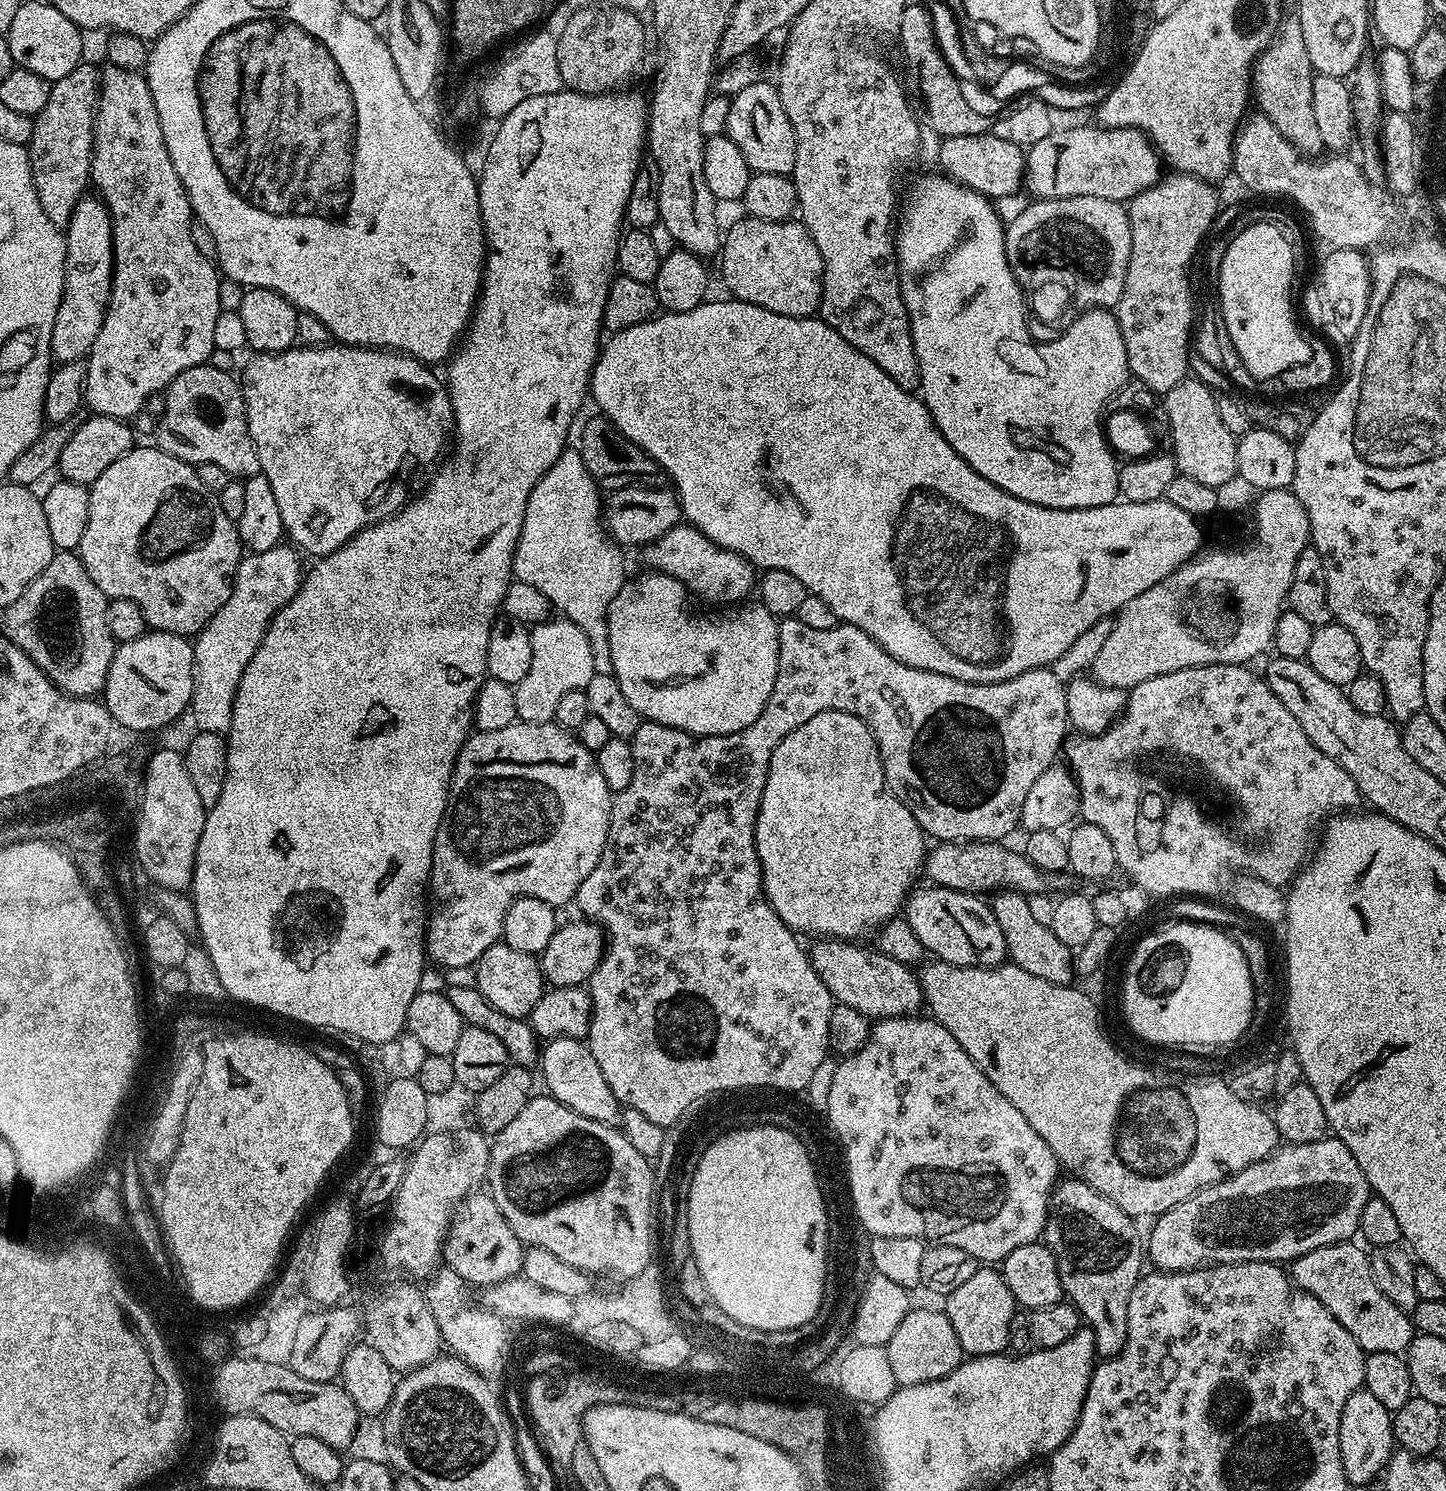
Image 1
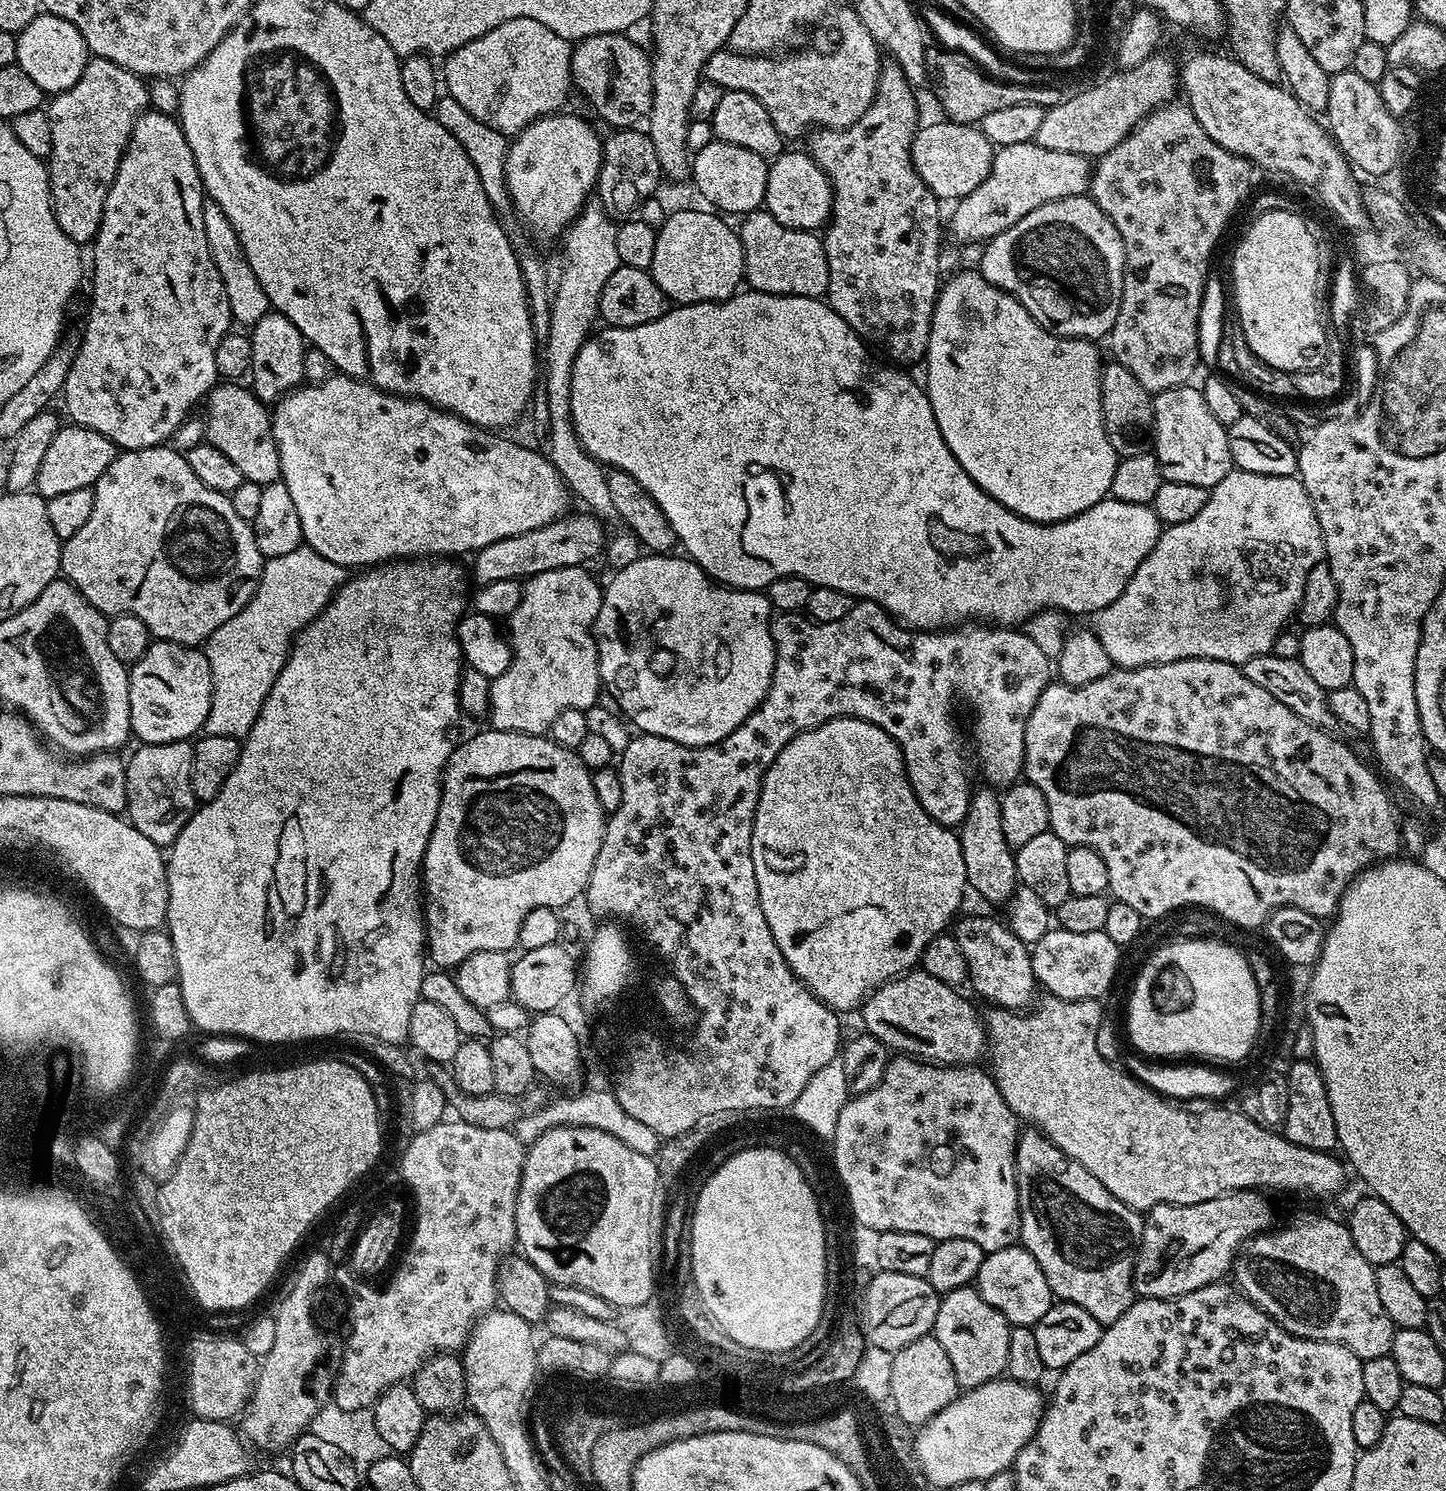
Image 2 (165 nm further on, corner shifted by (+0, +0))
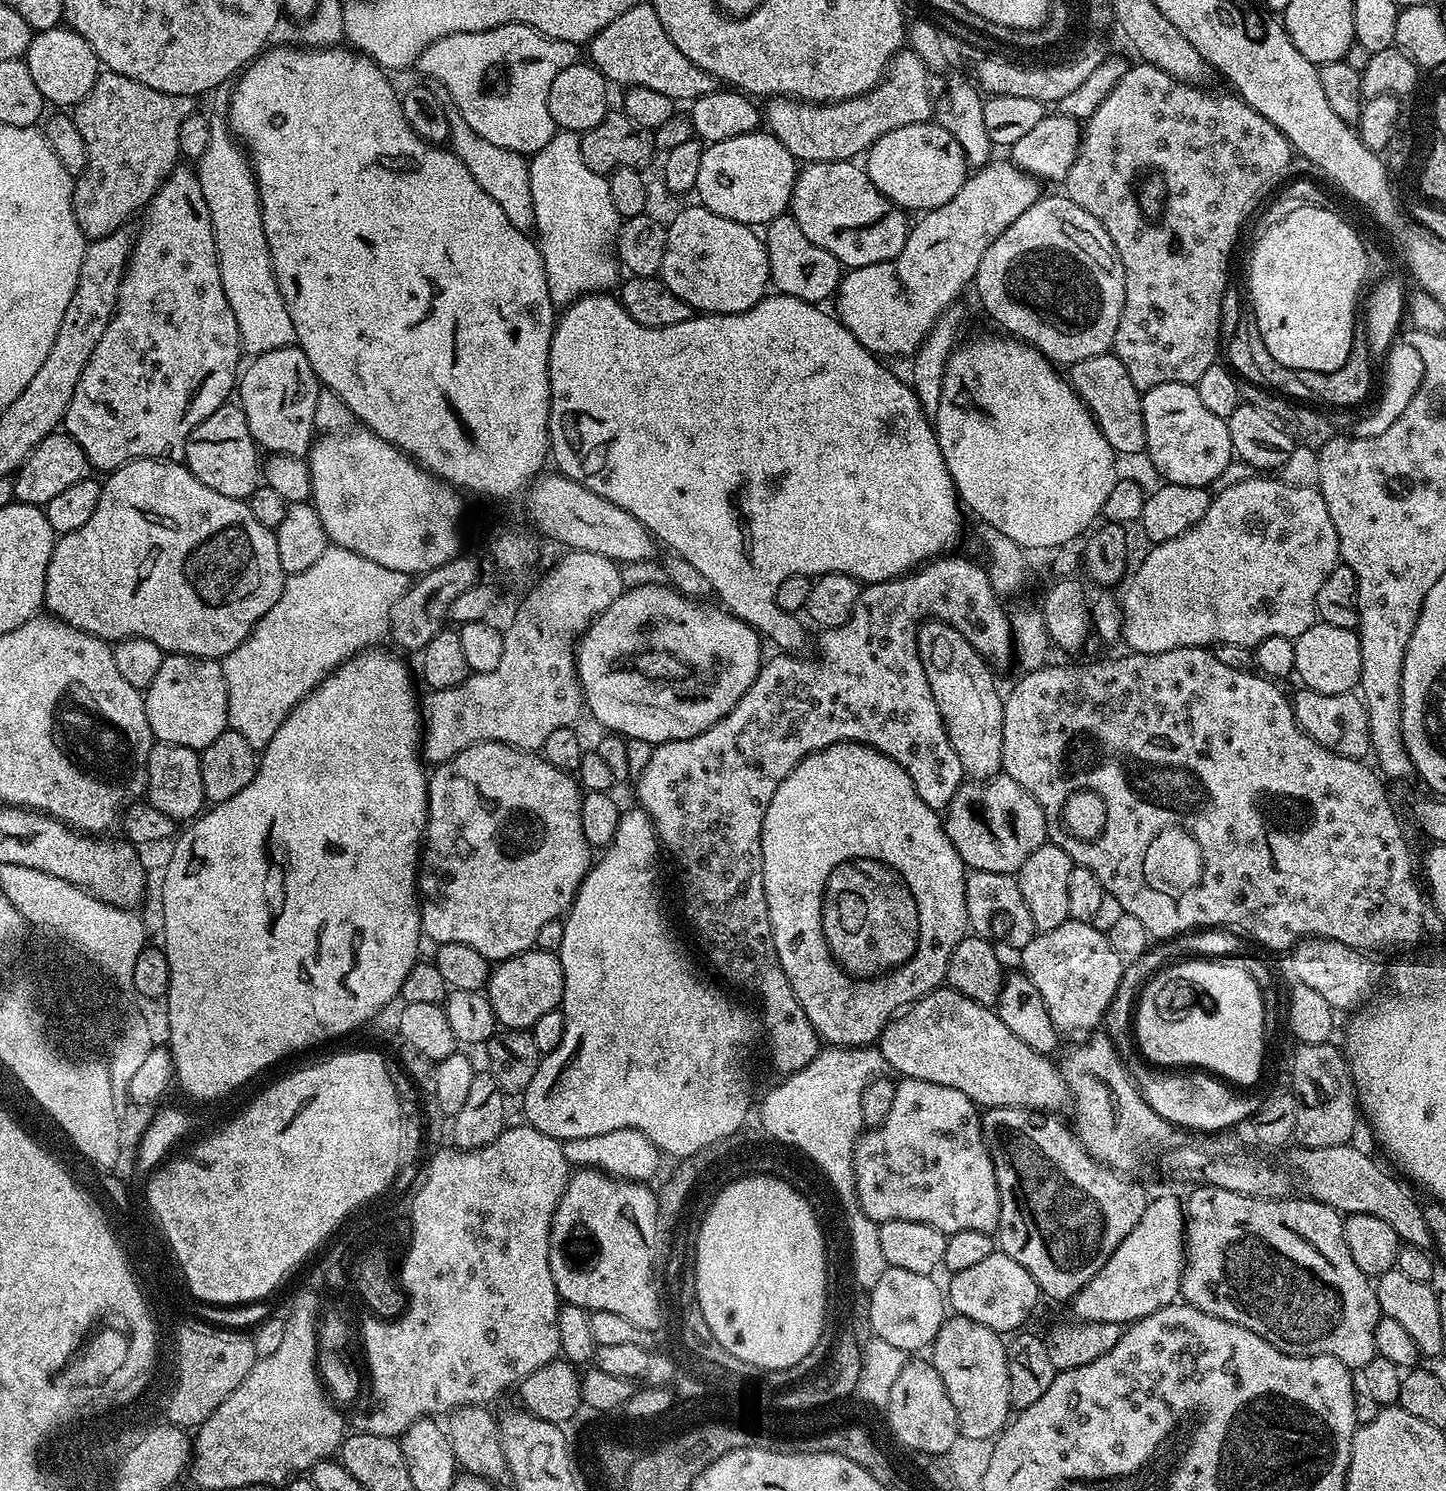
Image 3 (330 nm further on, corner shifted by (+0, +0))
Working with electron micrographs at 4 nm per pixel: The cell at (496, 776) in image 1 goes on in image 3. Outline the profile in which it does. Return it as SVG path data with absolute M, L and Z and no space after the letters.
M482 742L462 750L445 764L435 765L428 777L428 827L426 843L418 865L418 903L420 905L420 926L425 937L433 940L433 945L462 942L462 946L474 946L478 954L482 954L490 962L509 960L529 951L538 938L538 930L546 922L559 920L572 907L572 899L584 876L594 863L593 849L588 847L586 834L582 834L582 814L580 813L580 797L582 789L569 773L560 768L550 766L543 755L532 750L511 748L508 744L498 742Z

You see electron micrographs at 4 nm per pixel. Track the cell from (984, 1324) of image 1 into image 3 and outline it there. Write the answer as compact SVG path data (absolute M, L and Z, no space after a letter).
M952 1314L945 1319L930 1345L931 1362L938 1374L942 1374L946 1394L950 1394L950 1402L954 1402L960 1435L968 1439L993 1439L999 1436L1009 1423L1013 1411L1008 1349L1005 1341L1000 1341L1000 1336L997 1329L982 1326L982 1322Z

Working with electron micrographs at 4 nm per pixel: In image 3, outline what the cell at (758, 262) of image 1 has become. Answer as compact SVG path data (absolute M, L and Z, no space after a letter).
M785 214L774 218L766 226L762 239L764 249L770 262L770 284L779 295L793 296L799 300L805 300L808 304L819 305L820 300L824 300L833 295L840 287L840 277L842 266L822 246L814 246L806 234L802 234L802 229L798 222L790 214Z

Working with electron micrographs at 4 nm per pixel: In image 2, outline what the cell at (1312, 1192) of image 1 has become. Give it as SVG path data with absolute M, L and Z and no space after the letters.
M1245 1190L1243 1192L1227 1192L1225 1196L1218 1198L1210 1198L1206 1202L1198 1202L1197 1204L1159 1204L1148 1209L1144 1216L1144 1229L1138 1241L1136 1249L1136 1265L1132 1271L1132 1286L1137 1297L1145 1300L1169 1300L1175 1296L1182 1294L1190 1294L1194 1290L1198 1290L1207 1284L1214 1284L1223 1281L1225 1277L1231 1273L1232 1265L1236 1263L1236 1254L1252 1239L1262 1232L1269 1231L1273 1227L1272 1221L1272 1204L1267 1200L1265 1193L1260 1190Z

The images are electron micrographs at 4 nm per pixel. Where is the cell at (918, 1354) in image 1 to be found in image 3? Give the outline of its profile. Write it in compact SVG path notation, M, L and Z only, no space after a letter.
M912 1358L905 1363L894 1386L891 1386L888 1402L891 1424L895 1425L895 1432L899 1433L901 1440L921 1448L928 1455L942 1455L960 1436L954 1402L950 1402L946 1382L942 1382L942 1374L938 1374L931 1359L916 1359L920 1358Z

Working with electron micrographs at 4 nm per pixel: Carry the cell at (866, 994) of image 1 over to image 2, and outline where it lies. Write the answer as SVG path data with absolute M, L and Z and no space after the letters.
M923 970L905 972L902 976L888 981L881 988L871 992L862 1005L864 1012L863 1031L869 1036L878 1038L886 1047L896 1054L903 1054L930 1064L945 1066L972 1066L980 1055L986 1052L986 1024L976 1013L976 1008L968 1000L960 997L955 988L938 982L930 973Z

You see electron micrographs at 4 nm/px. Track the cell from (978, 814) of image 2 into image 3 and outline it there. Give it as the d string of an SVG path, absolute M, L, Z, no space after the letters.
M931 618L920 626L916 653L922 662L922 670L926 670L950 746L954 746L954 754L958 754L961 773L976 782L987 782L1001 775L1004 696L996 689L989 661L958 634L954 626Z

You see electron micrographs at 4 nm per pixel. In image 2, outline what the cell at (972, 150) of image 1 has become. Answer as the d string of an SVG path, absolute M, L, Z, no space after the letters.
M928 124L917 127L912 143L912 161L916 172L930 186L930 190L941 202L955 202L966 194L978 190L992 169L994 146L979 127L970 124Z

